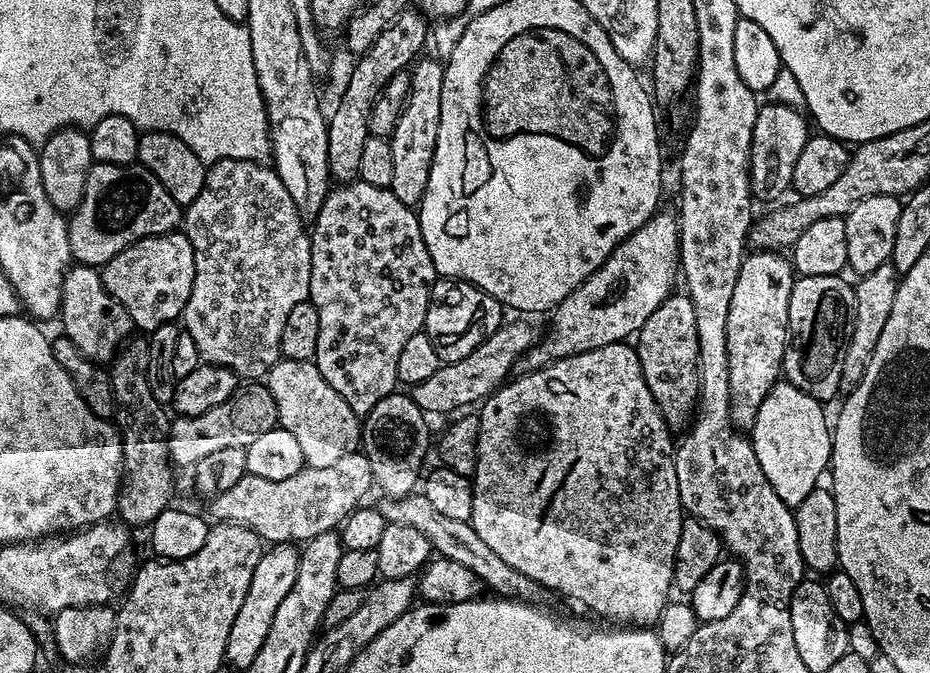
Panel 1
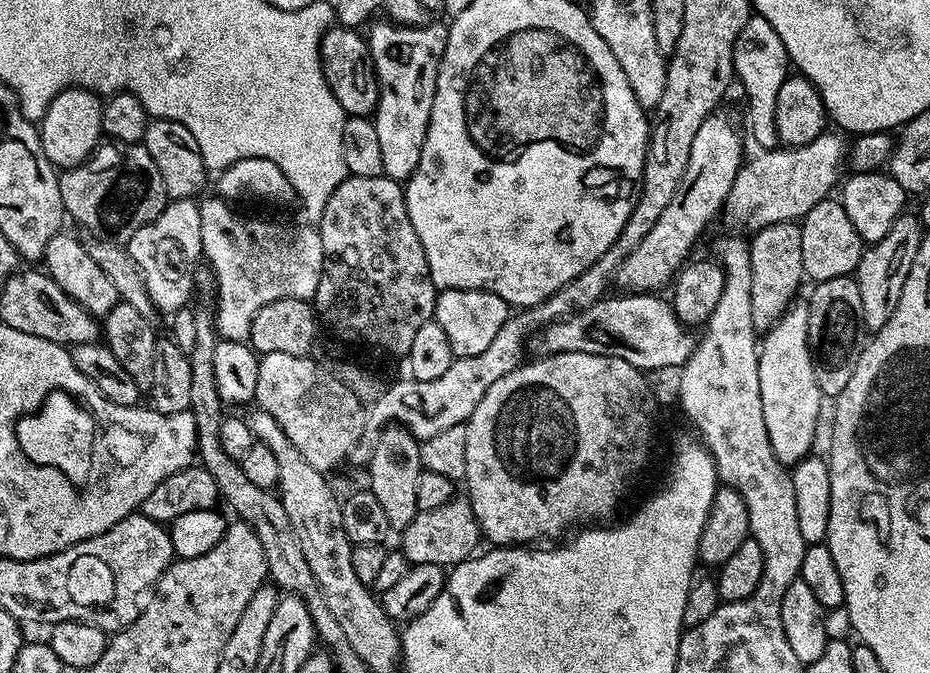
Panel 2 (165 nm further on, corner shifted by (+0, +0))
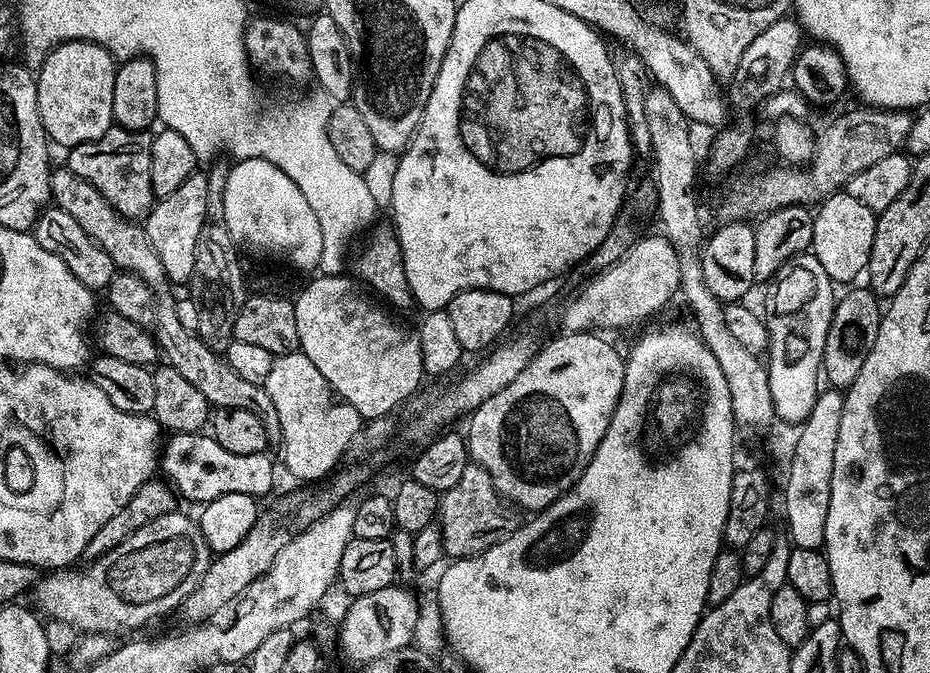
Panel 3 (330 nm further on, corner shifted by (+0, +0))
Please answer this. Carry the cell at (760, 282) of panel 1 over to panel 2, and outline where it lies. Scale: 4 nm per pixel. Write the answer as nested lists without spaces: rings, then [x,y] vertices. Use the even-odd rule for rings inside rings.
[[[791,220],[774,222],[760,229],[750,240],[750,319],[757,333],[764,334],[775,326],[793,301],[806,277],[802,266],[800,224]]]

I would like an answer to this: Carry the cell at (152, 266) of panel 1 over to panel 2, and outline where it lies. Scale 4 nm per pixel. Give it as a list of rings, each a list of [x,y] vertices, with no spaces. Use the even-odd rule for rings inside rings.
[[[195,199],[172,200],[162,210],[162,214],[154,218],[154,222],[142,226],[142,230],[138,230],[126,241],[126,247],[130,258],[140,267],[140,273],[146,282],[146,290],[150,290],[150,298],[154,302],[157,313],[177,312],[193,299],[196,270],[202,260],[202,222],[200,221],[199,203]]]

